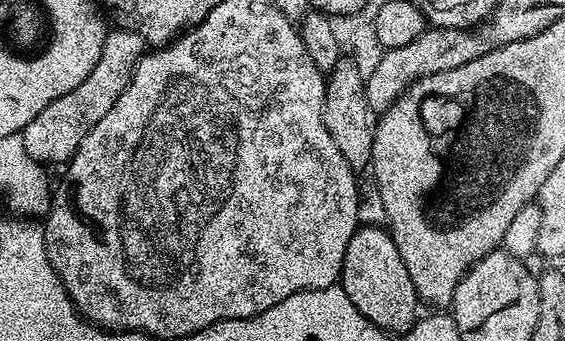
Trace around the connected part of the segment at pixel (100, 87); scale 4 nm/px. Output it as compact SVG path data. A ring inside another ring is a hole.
M116 27L110 28L105 34L105 42L99 51L99 63L91 67L91 75L75 87L75 91L67 91L67 95L59 95L55 103L47 103L31 123L22 129L20 134L23 147L27 147L27 155L41 162L46 167L52 165L64 166L77 153L77 149L87 139L91 127L115 107L115 99L123 95L133 78L135 67L141 62L147 46L141 36L135 31L127 31Z

